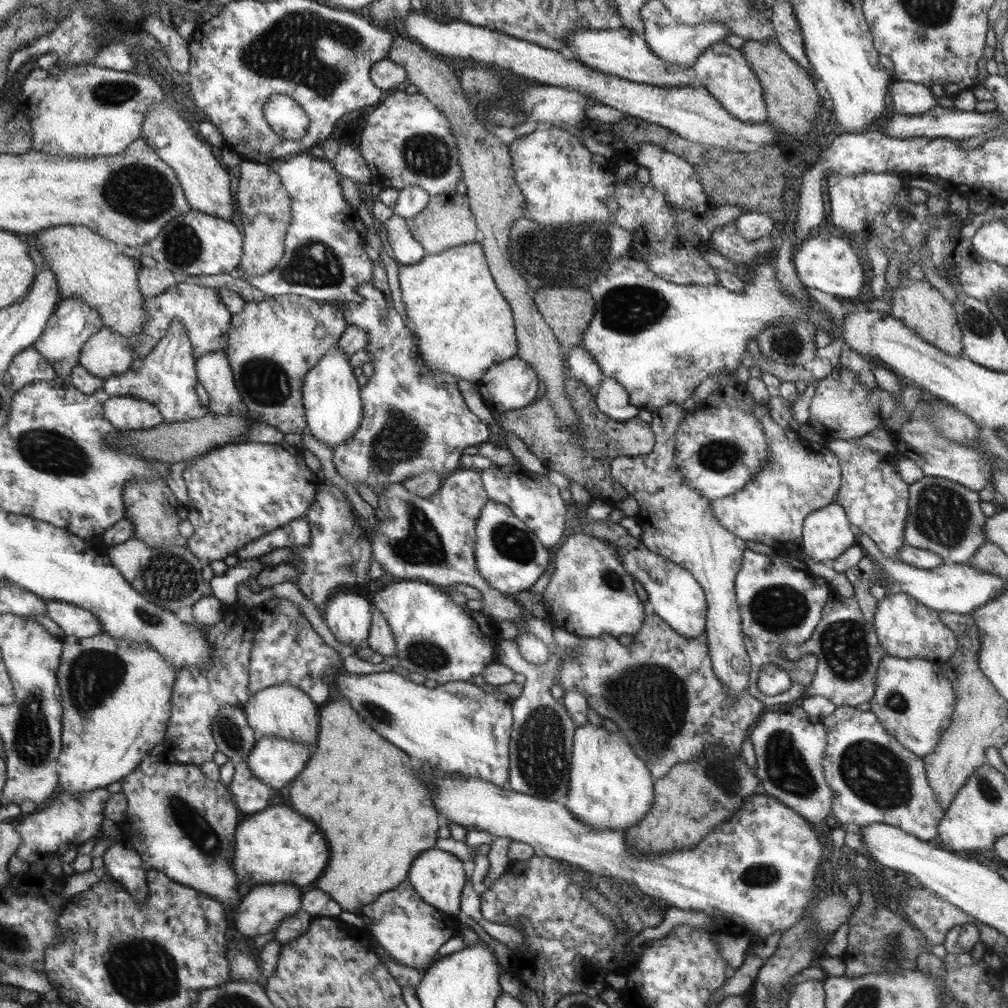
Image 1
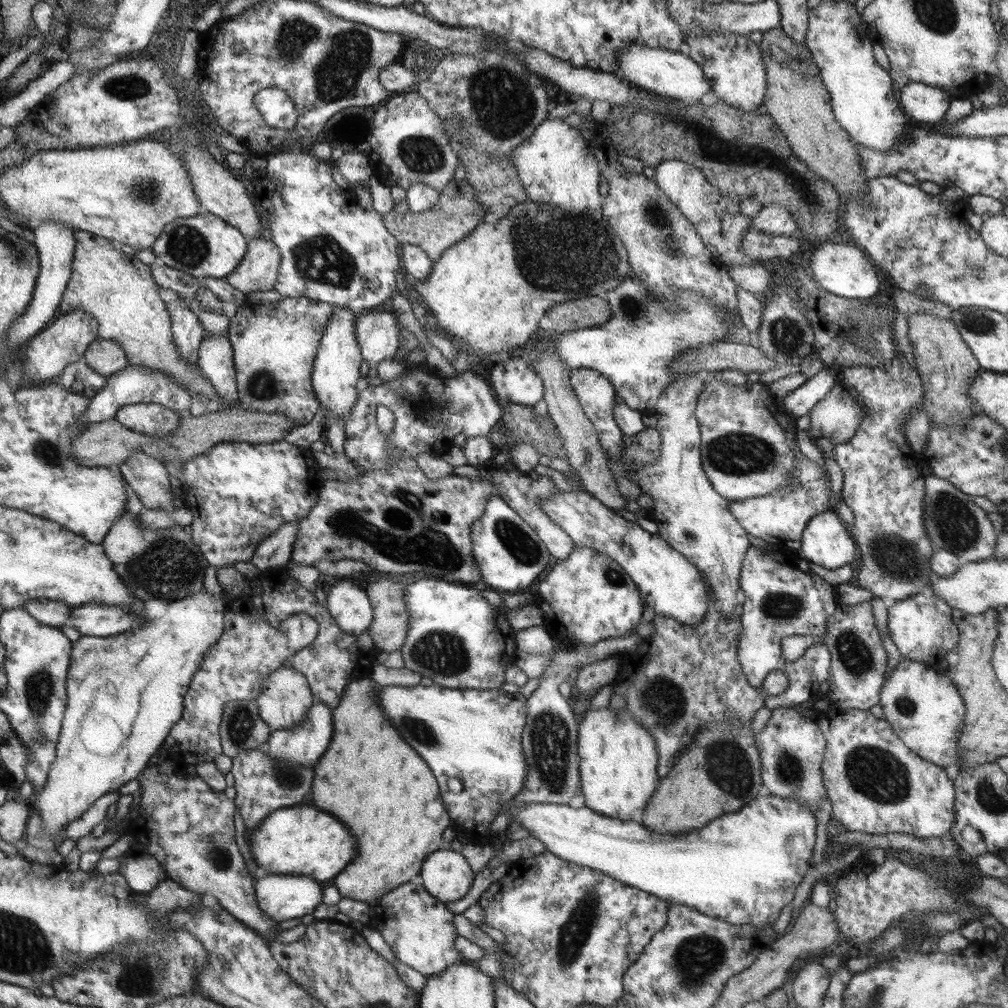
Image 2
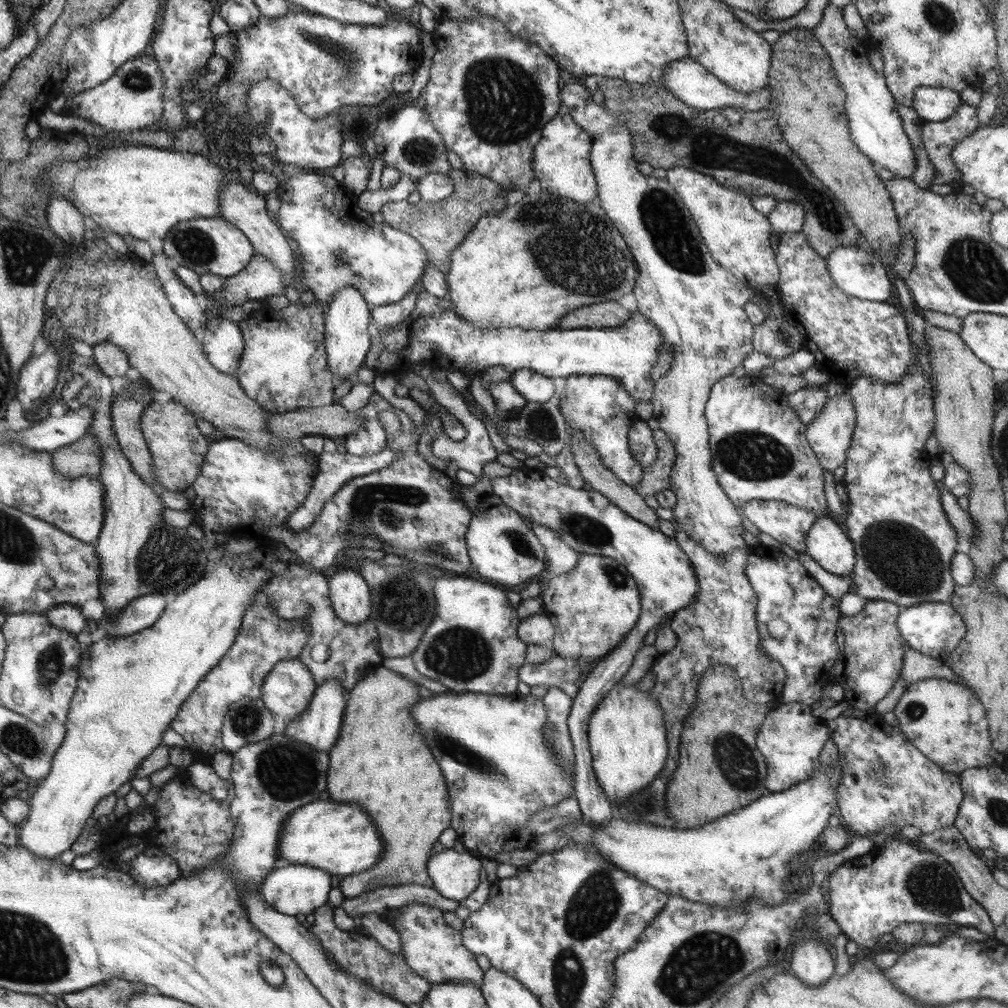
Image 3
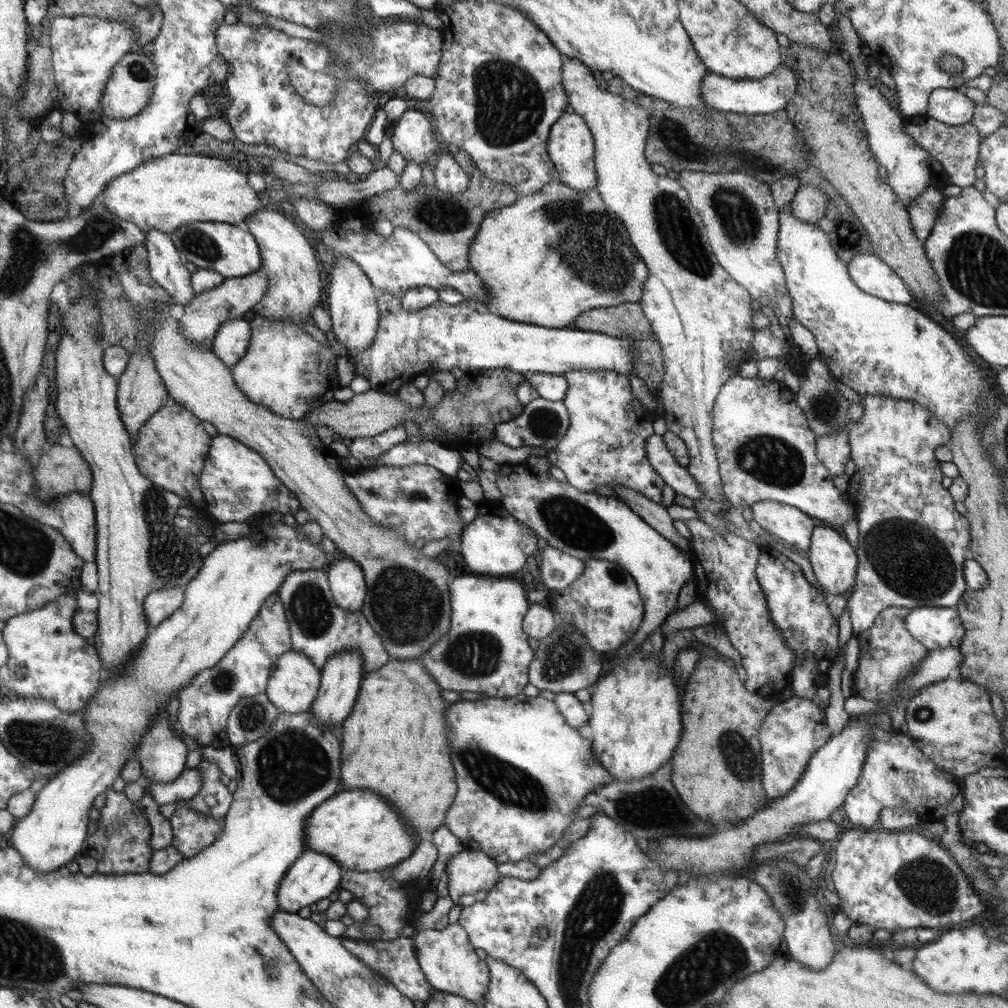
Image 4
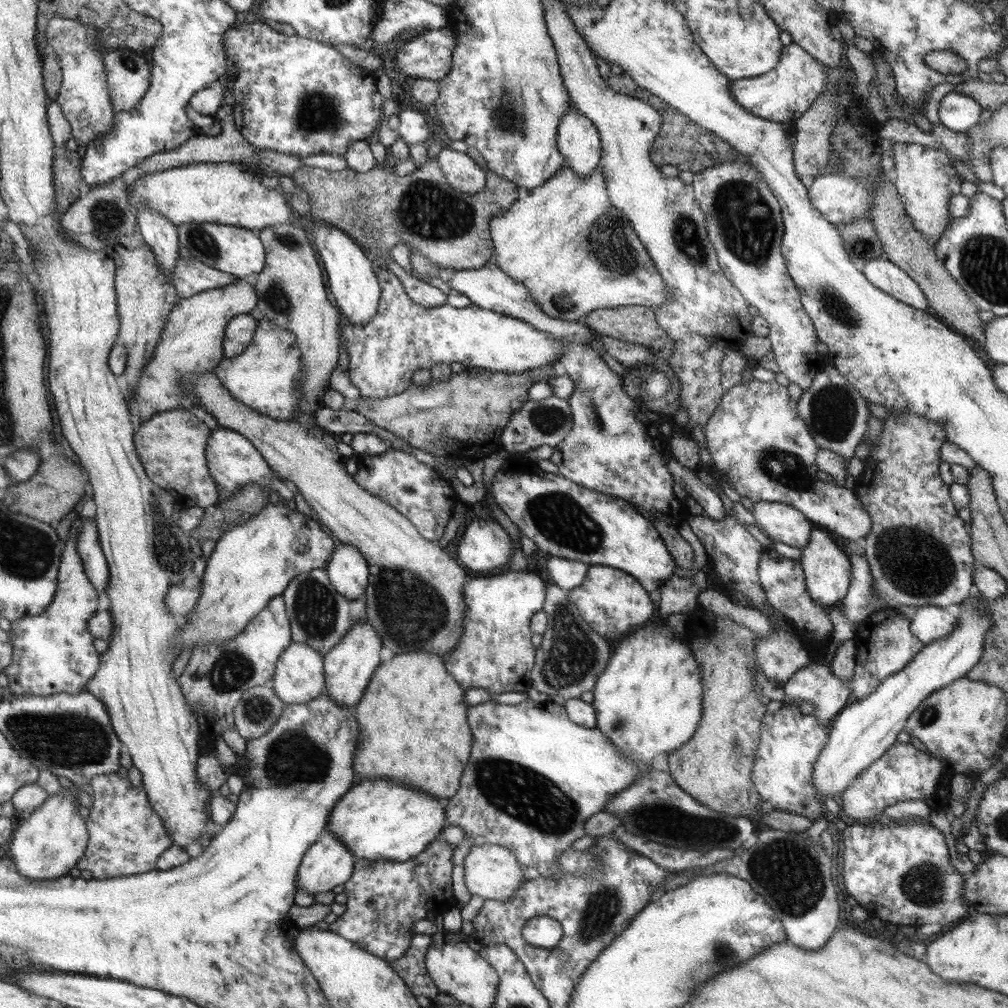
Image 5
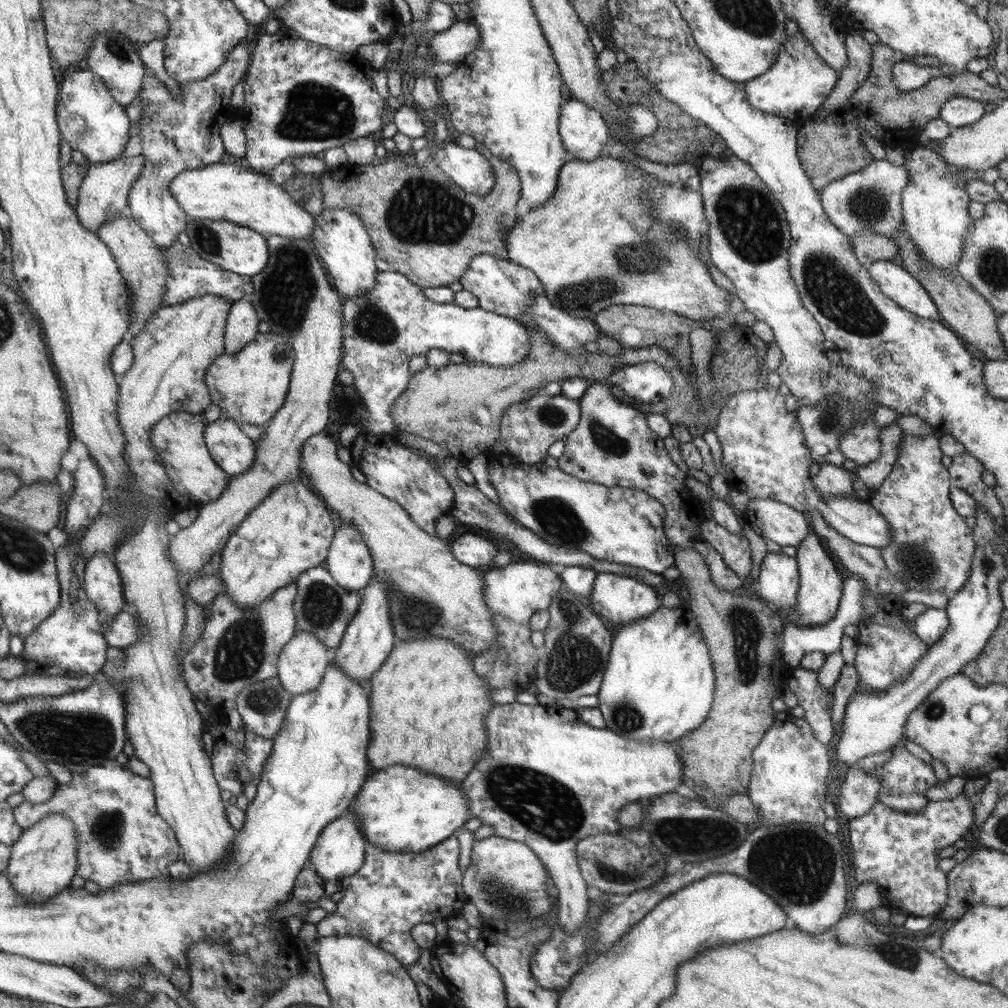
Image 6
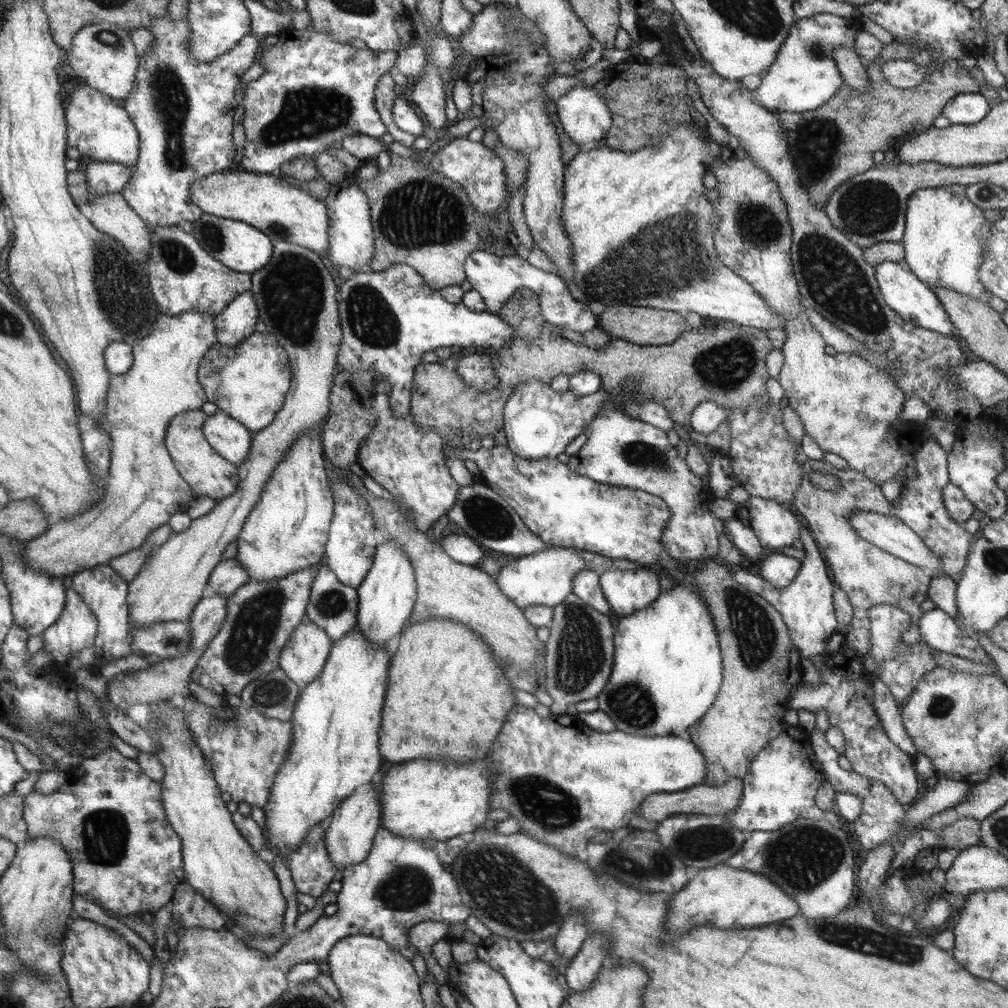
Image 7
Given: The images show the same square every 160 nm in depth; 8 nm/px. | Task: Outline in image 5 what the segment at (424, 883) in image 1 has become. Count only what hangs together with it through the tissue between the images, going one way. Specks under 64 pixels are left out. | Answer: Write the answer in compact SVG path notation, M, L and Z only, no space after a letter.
M500 844L470 846L463 866L466 888L472 896L476 895L484 900L510 900L518 892L518 888L522 888L522 884L528 882L522 875L522 865L514 857L514 853Z

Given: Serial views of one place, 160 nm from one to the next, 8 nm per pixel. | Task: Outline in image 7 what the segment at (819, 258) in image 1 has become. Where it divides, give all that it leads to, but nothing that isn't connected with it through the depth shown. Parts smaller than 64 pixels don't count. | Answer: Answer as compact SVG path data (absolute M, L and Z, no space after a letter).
M884 261L875 266L875 277L888 306L904 320L910 321L918 327L939 332L941 335L952 336L955 326L938 300L936 293L912 271L904 270L897 262Z

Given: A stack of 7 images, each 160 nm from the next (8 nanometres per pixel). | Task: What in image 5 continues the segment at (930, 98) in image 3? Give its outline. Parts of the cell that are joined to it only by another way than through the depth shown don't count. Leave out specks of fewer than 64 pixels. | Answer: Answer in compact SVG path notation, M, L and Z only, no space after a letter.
M950 91L939 105L940 122L950 130L967 133L981 122L984 108L970 96Z

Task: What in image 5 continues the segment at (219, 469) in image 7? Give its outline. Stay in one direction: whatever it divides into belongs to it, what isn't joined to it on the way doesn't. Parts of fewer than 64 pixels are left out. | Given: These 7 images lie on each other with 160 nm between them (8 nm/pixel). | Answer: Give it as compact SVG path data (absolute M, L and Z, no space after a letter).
M188 410L158 412L150 420L139 423L137 448L150 480L191 498L199 508L214 508L220 498L220 486L209 472L208 455L205 453L212 430Z

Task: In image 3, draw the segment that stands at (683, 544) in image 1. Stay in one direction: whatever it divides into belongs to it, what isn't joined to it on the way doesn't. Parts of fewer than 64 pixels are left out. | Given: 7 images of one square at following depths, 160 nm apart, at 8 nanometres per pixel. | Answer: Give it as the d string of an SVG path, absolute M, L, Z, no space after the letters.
M578 81L562 84L560 94L564 110L582 130L590 133L592 144L589 159L597 181L596 201L606 211L616 230L624 237L635 260L638 276L632 294L636 297L636 310L647 316L654 326L660 329L663 342L672 344L674 351L670 371L658 381L654 395L650 399L654 407L653 418L658 421L658 428L670 437L676 449L668 485L668 489L676 495L676 506L671 509L674 515L671 523L676 530L683 530L689 538L714 556L726 556L737 548L748 548L742 535L745 532L742 526L743 516L718 484L716 474L712 470L709 426L704 417L704 410L712 386L718 380L730 376L733 369L742 365L744 358L755 349L752 344L755 326L745 313L745 304L756 290L726 268L722 268L712 258L695 220L691 217L691 212L674 187L665 179L641 174L636 167L639 162L633 155L633 140L629 128L620 125L617 116L610 114L603 104L596 104L586 86L579 84Z

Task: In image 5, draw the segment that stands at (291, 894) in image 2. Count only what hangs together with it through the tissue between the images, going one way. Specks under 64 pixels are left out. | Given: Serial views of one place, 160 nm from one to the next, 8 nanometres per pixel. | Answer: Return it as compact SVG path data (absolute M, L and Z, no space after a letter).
M326 830L306 852L301 864L298 889L314 896L340 890L353 876L357 858L349 848Z

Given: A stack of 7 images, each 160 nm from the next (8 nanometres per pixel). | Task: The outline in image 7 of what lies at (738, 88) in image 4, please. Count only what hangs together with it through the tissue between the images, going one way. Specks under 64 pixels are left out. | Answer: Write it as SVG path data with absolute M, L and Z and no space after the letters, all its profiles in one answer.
M822 12L819 16L802 18L795 21L788 37L778 51L776 60L761 75L761 84L756 89L760 106L766 110L785 110L786 112L806 112L821 107L827 100L838 92L844 84L843 78L833 59L833 50L842 45L853 48L855 34L860 31L859 22L851 18L836 16Z

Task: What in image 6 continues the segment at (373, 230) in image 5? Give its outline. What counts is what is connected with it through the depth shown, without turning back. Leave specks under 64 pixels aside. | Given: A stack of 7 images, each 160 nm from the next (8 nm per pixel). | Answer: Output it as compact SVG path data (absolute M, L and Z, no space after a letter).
M479 142L476 143L478 152L482 152L484 156L492 164L494 164L494 175L496 176L495 185L493 189L487 195L475 195L474 193L466 193L458 186L454 181L440 170L440 166L436 164L436 161L431 157L419 167L415 162L404 155L399 155L397 158L386 158L384 164L348 164L346 167L341 168L329 168L322 174L314 175L320 183L320 188L323 194L323 203L325 208L352 208L354 213L357 213L361 217L361 220L365 223L365 228L369 231L369 235L373 241L376 249L377 269L379 271L396 271L404 273L414 284L422 286L422 288L434 288L448 286L450 283L458 282L461 276L468 270L472 263L473 256L488 254L501 259L506 259L508 256L505 243L505 234L512 228L512 225L517 221L516 217L516 203L521 197L521 184L516 168L512 168L510 163L505 160L500 160L497 156L492 156L491 152L482 146Z

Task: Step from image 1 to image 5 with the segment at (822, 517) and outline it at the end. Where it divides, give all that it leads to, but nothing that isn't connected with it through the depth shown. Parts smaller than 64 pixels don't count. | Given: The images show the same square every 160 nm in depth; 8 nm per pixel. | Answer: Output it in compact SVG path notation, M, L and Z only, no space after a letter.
M812 530L808 544L801 548L799 560L805 574L805 583L810 596L822 607L840 607L851 581L852 565L848 555L834 541L829 531Z

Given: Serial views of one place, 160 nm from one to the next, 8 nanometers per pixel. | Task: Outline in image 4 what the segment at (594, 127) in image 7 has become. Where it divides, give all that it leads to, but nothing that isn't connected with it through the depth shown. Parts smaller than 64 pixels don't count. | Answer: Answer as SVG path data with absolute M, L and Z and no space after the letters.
M565 112L550 127L546 145L548 156L554 164L555 173L560 176L560 182L572 190L592 190L597 185L597 175L594 162L595 144L588 125L579 114Z

